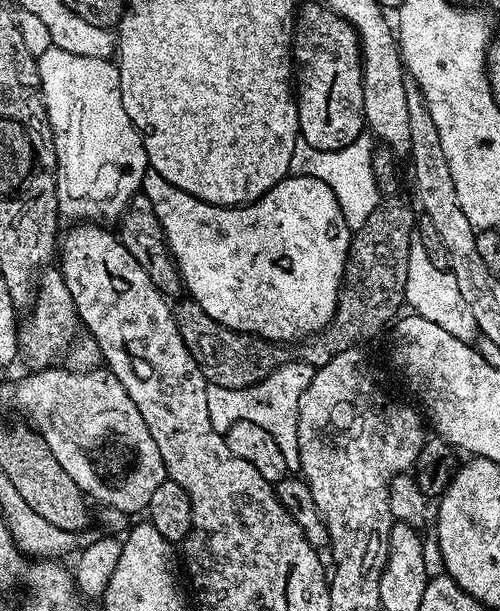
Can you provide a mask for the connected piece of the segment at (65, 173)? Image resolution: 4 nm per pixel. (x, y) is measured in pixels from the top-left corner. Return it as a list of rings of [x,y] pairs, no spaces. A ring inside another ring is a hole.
[[[51,48],[45,52],[39,53],[36,56],[36,65],[38,66],[38,74],[40,75],[40,95],[44,98],[44,108],[48,112],[48,124],[52,127],[52,141],[54,142],[54,150],[56,151],[56,206],[60,209],[61,217],[68,218],[68,216],[76,216],[72,218],[79,218],[84,222],[106,222],[104,220],[112,220],[112,222],[119,221],[121,214],[124,212],[124,208],[130,202],[130,198],[141,191],[144,178],[148,175],[150,169],[148,167],[148,155],[144,149],[144,137],[141,136],[140,131],[130,122],[130,114],[126,114],[126,106],[122,106],[122,90],[120,89],[120,70],[115,63],[112,64],[108,60],[103,60],[100,56],[83,56],[83,51],[72,51],[70,49]]]

